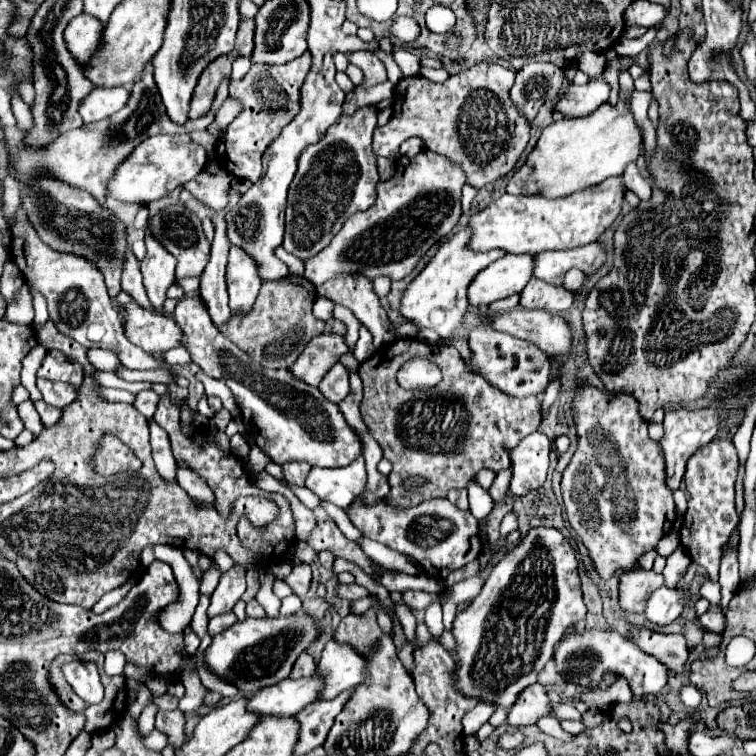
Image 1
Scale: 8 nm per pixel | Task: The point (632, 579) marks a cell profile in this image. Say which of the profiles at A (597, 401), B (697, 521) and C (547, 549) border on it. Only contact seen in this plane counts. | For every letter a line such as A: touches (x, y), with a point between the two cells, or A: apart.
A: touches (627, 571)
B: apart
C: apart

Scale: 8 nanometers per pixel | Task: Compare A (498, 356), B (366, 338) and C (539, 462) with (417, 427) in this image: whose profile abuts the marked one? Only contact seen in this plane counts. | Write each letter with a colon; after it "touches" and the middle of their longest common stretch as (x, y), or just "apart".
A: touches (503, 391)
B: touches (369, 357)
C: touches (517, 445)

